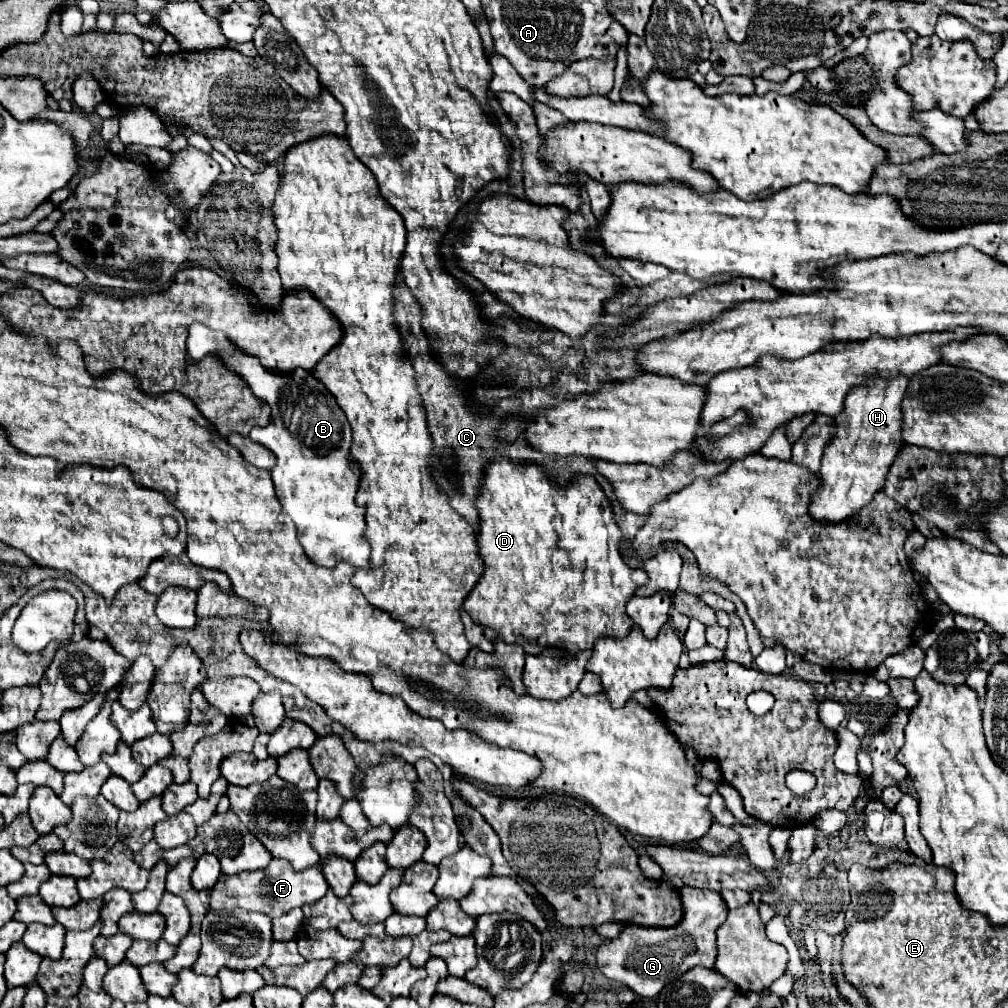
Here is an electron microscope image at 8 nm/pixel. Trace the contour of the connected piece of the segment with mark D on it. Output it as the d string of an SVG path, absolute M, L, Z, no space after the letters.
M493 457L481 477L481 487L479 487L479 495L475 499L475 507L479 513L479 531L477 531L477 547L479 547L479 557L483 559L483 575L481 579L475 583L473 591L465 597L463 601L463 609L471 615L473 623L481 625L485 629L485 635L493 641L493 639L503 639L505 643L511 645L519 645L523 647L525 653L537 655L541 649L545 647L563 647L567 649L569 655L577 655L585 649L591 649L597 637L609 635L609 637L625 637L631 627L633 621L627 617L625 613L625 603L627 599L631 599L637 591L637 587L647 583L647 573L642 568L631 568L619 555L619 543L621 543L621 529L615 523L613 511L611 511L611 501L607 499L605 491L601 489L601 485L595 481L593 475L583 475L579 473L571 483L567 485L559 485L553 483L549 473L533 463L515 463L509 457Z

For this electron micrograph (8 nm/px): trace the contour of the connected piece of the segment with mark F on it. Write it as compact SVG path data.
M273 859L269 867L261 871L243 871L237 875L221 877L211 889L211 909L213 911L233 911L237 907L247 911L257 911L267 917L279 917L295 907L303 907L305 903L313 903L327 893L329 885L321 875L319 867L309 867L303 871L295 871L283 859Z

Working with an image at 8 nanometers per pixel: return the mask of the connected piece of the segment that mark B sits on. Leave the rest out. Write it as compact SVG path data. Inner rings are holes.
M193 323L189 327L189 337L187 337L187 361L197 363L207 355L221 359L223 365L229 367L229 371L233 371L235 375L239 375L245 381L245 385L253 391L255 397L259 397L261 401L265 401L271 407L271 425L275 425L275 427L271 427L271 425L253 427L249 437L255 443L261 443L267 449L271 449L277 457L277 463L271 469L275 491L283 505L283 511L291 517L291 521L297 527L297 539L299 539L301 547L305 549L305 553L317 565L323 565L323 567L335 567L335 563L339 563L339 561L351 563L353 567L369 567L369 543L363 539L365 509L355 505L355 491L359 487L361 471L355 467L355 463L351 461L351 455L349 455L351 427L347 423L345 413L341 411L341 407L337 405L333 395L327 391L327 387L319 379L315 379L311 373L307 373L305 369L295 369L291 373L279 373L279 371L261 367L257 357L241 351L229 337L225 337L225 333L211 331L209 327L205 327L201 323Z

